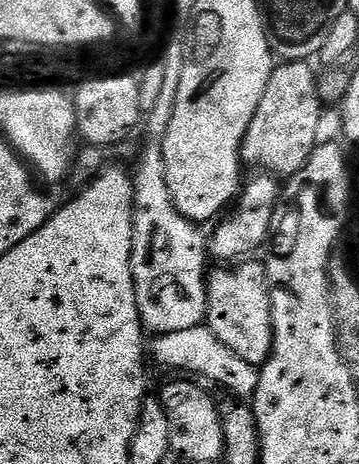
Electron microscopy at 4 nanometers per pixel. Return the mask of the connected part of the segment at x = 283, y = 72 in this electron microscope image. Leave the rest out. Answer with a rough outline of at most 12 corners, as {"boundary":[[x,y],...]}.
{"boundary":[[283,62],[241,160],[298,177],[320,143],[317,72]]}

